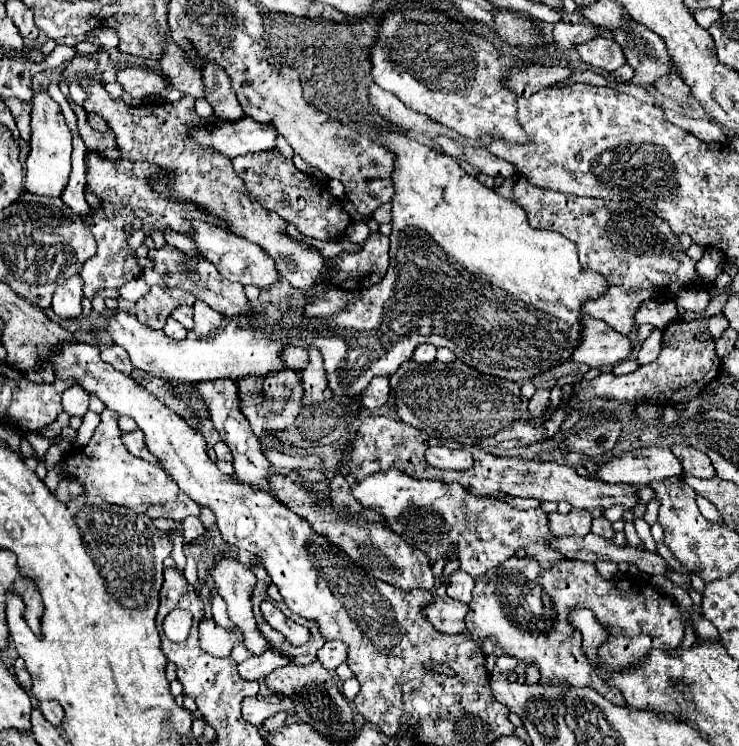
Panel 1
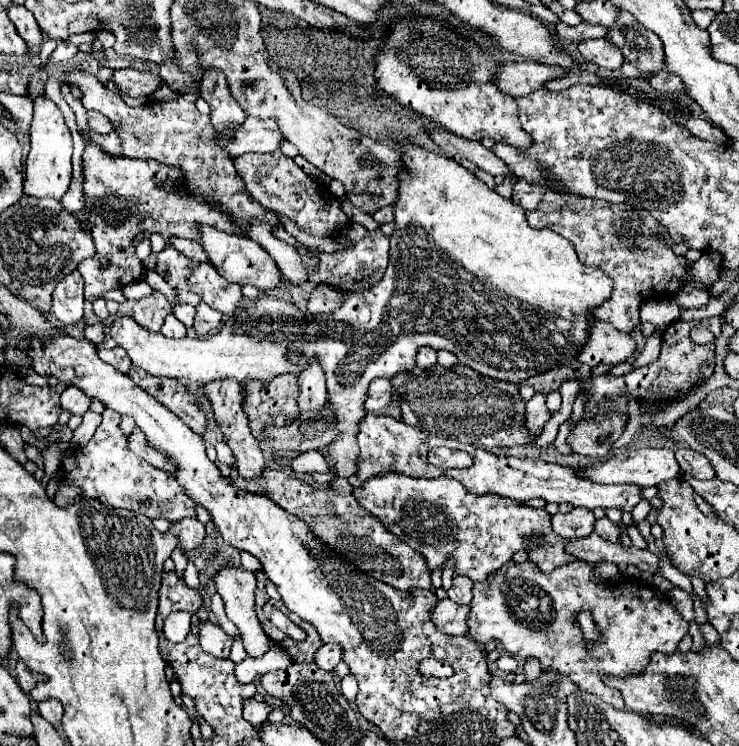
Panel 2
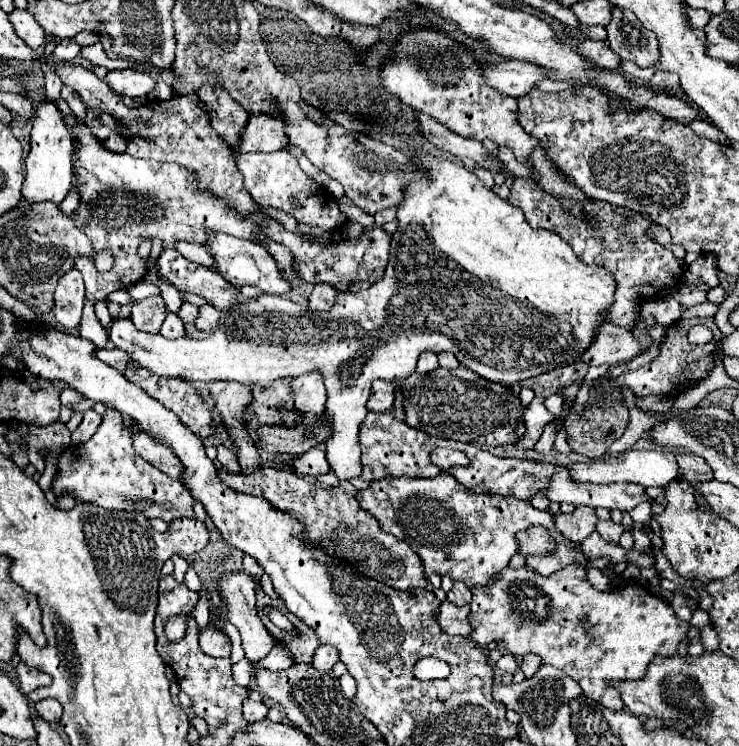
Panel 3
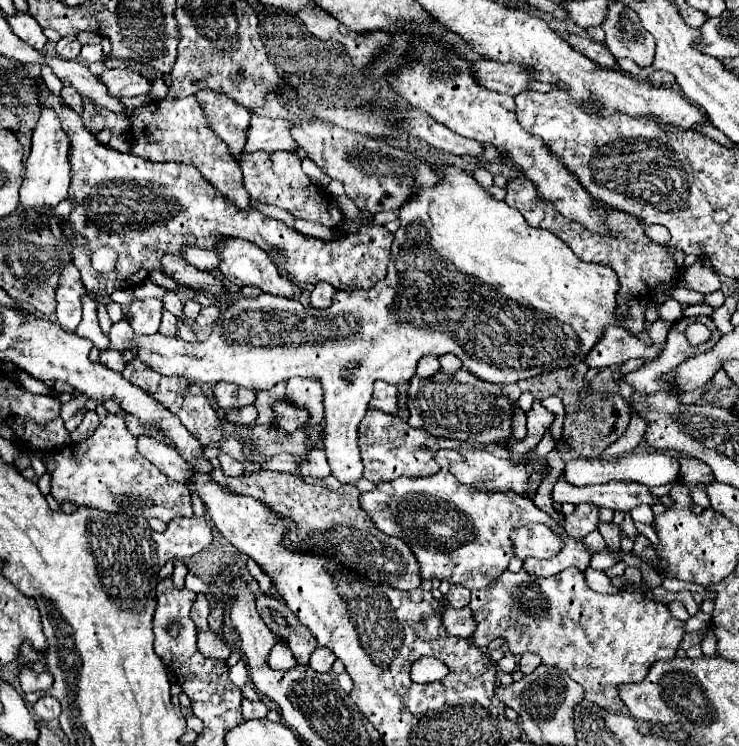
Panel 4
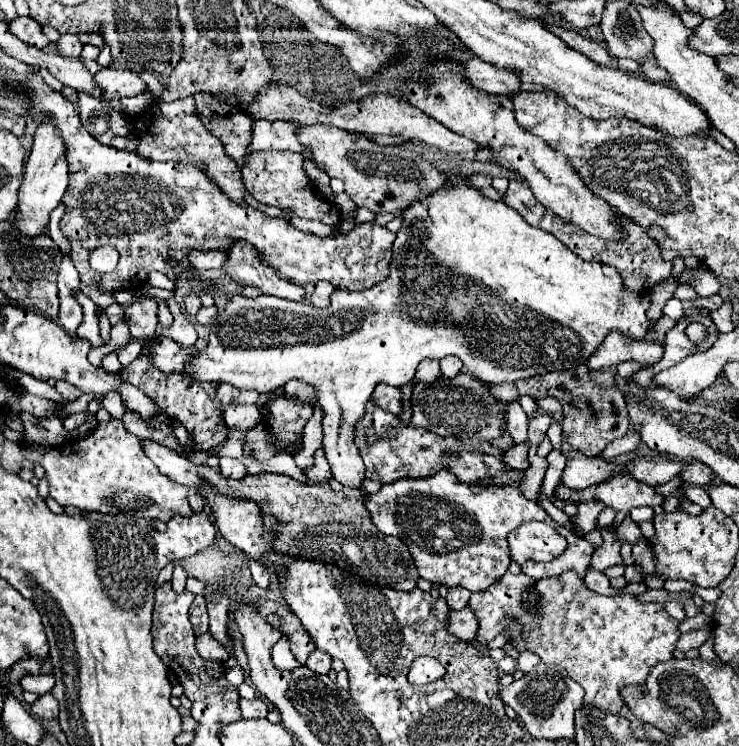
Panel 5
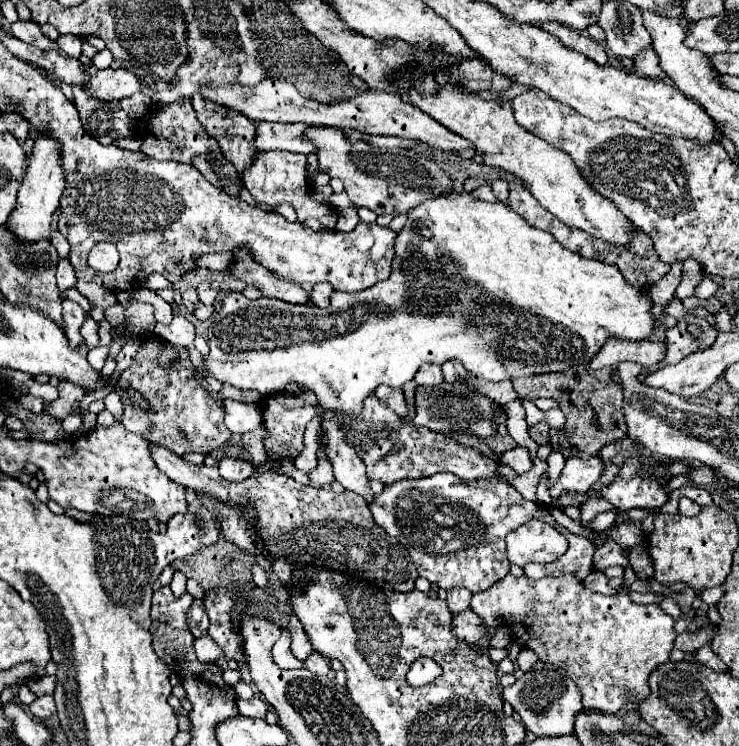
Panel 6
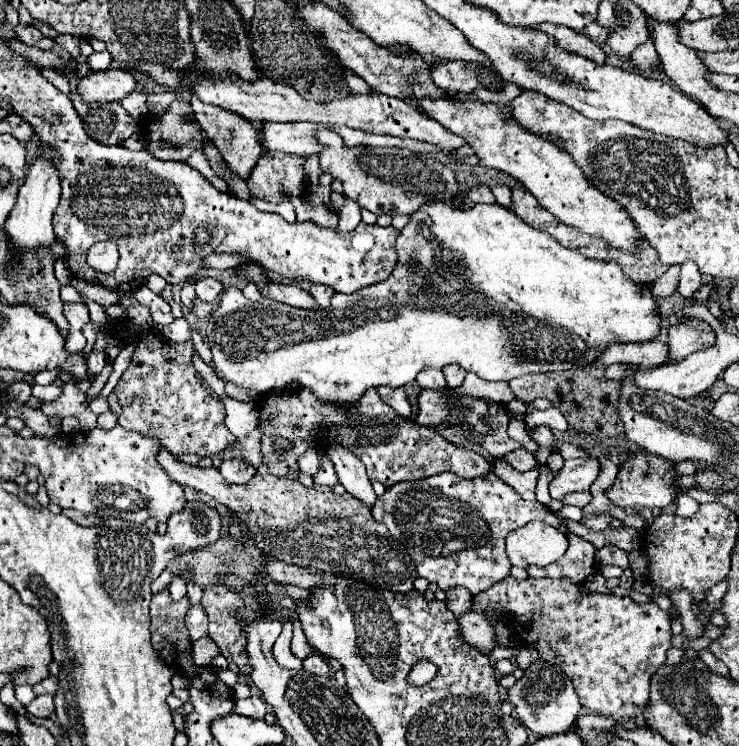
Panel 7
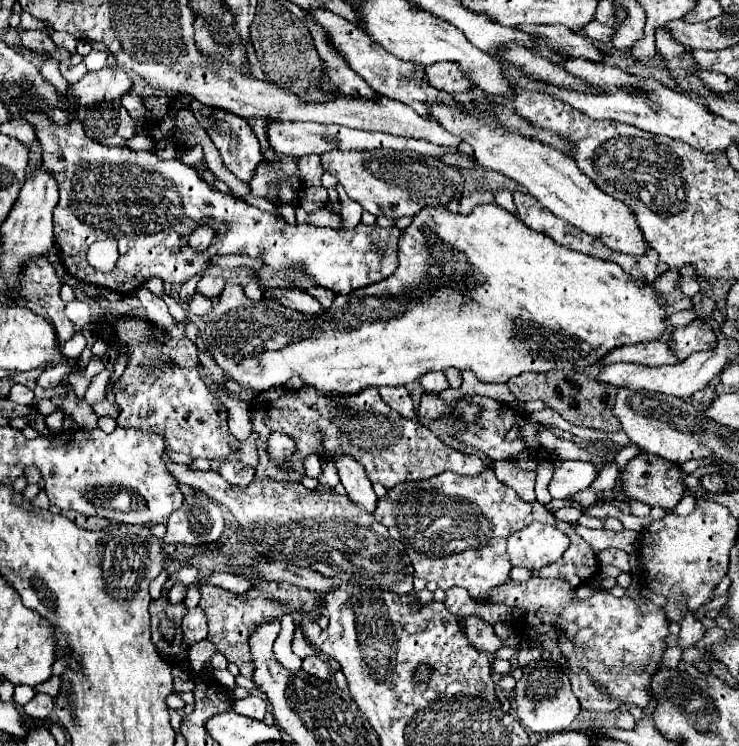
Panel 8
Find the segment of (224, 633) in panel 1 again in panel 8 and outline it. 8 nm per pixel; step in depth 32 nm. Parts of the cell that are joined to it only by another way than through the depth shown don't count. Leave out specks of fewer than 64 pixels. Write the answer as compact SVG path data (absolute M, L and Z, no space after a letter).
M200 640L198 644L194 644L192 648L190 648L190 666L192 666L192 670L196 672L196 670L200 670L200 666L206 666L206 664L210 664L210 658L216 654L216 646L210 642L210 640Z

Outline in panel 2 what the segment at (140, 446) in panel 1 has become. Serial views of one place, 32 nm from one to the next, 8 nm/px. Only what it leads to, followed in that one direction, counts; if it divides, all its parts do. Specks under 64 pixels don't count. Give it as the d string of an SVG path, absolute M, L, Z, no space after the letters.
M134 430L134 432L128 436L128 448L130 448L136 456L140 456L142 460L154 464L154 466L160 468L160 470L166 470L166 472L172 472L172 470L174 470L168 460L164 460L156 450L152 450L152 448L148 446L146 436L144 436L142 430Z

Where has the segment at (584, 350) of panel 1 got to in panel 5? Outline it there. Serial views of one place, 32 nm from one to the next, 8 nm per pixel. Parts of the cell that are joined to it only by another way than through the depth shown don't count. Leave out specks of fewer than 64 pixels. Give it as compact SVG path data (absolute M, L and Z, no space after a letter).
M612 330L596 348L596 352L588 358L586 364L590 370L618 366L624 360L636 360L642 366L648 366L660 360L662 352L664 352L662 344L656 344L656 342L648 344L644 340L634 340L634 338L624 336L618 330Z

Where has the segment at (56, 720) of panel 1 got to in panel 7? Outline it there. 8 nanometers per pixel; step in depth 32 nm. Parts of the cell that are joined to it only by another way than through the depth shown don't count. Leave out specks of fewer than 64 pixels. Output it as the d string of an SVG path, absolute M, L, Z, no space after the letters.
M44 694L44 696L36 696L28 706L26 706L26 712L30 716L36 716L36 718L50 718L54 714L54 698Z

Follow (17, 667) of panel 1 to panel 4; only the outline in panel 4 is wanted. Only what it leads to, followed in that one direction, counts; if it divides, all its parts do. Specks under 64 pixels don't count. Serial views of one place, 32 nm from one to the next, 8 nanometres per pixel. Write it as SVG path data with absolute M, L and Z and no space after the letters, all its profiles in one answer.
M22 666L20 668L20 686L22 686L22 692L28 694L28 692L36 692L36 690L46 690L52 686L52 676L48 672L34 672L32 668L28 666Z

